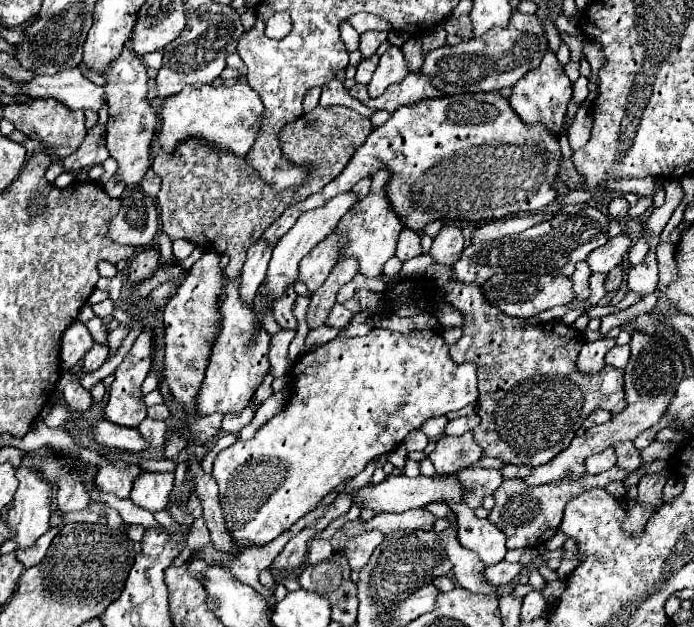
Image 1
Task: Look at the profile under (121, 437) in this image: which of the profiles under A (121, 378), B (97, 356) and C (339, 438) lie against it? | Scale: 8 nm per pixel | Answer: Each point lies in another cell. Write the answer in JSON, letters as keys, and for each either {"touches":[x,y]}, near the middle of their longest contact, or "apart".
{"A":{"touches":[118,424]},"B":"apart","C":"apart"}

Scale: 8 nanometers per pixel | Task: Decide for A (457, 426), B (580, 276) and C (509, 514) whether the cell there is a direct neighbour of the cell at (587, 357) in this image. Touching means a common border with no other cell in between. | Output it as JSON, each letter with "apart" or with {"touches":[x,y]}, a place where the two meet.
{"A":"apart","B":"apart","C":"apart"}

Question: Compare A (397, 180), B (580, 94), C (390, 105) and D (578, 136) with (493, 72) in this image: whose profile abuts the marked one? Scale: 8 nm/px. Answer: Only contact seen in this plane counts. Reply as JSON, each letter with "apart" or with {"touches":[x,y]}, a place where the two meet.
{"A":{"touches":[473,92]},"B":"apart","C":{"touches":[430,82]},"D":"apart"}

